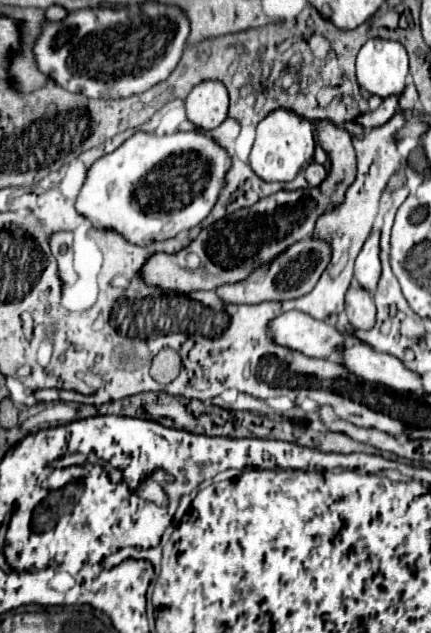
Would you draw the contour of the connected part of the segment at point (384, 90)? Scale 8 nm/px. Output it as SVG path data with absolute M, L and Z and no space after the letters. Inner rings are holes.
M368 40L356 60L358 84L380 98L402 94L408 76L406 48L396 40Z

